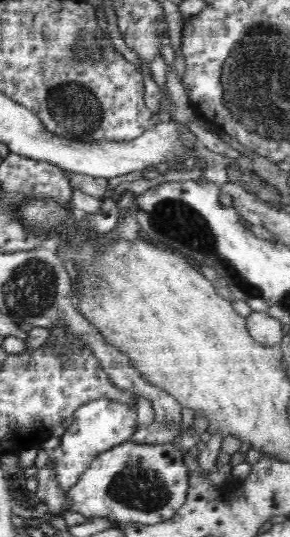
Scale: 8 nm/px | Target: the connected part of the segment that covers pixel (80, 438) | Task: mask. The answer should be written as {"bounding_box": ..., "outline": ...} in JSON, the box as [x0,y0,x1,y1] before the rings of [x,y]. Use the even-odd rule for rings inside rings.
{"bounding_box":[49,398,137,493],"outline":[[[96,398],[82,404],[74,412],[72,424],[60,434],[59,449],[54,448],[49,451],[51,468],[55,472],[55,481],[60,490],[64,493],[68,492],[98,454],[128,442],[137,428],[136,408],[133,406],[126,406],[123,402],[114,402],[105,398]]]}

